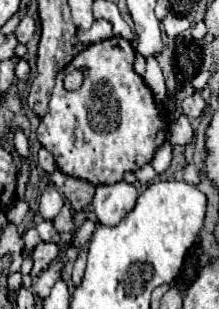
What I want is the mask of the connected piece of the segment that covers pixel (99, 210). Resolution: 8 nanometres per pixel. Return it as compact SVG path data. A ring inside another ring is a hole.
M121 181L115 185L99 185L93 195L93 213L101 225L117 225L137 205L137 185Z

